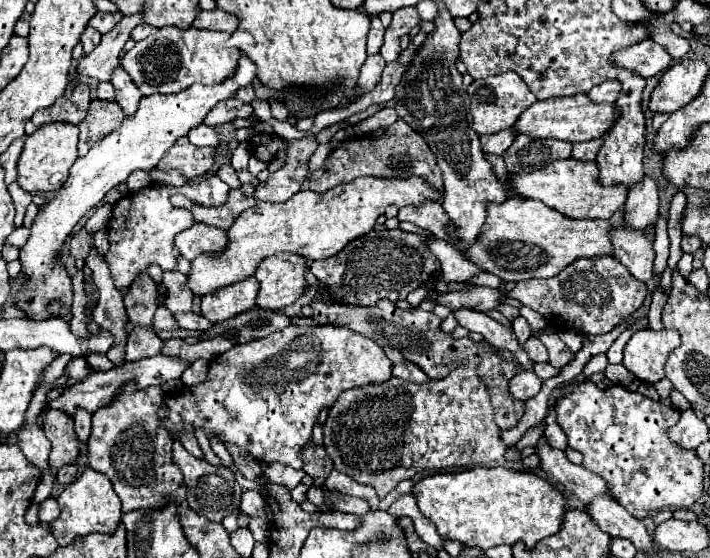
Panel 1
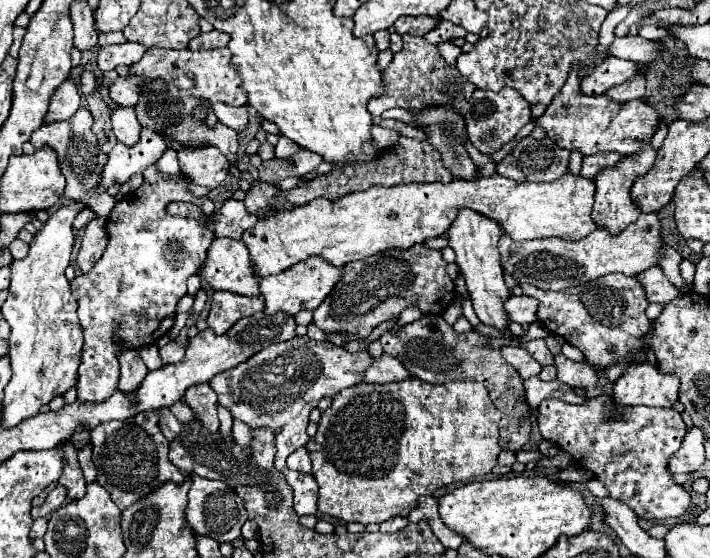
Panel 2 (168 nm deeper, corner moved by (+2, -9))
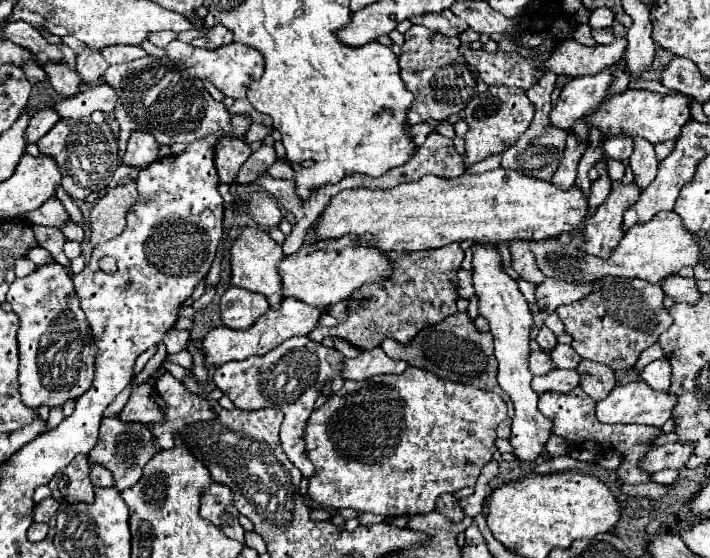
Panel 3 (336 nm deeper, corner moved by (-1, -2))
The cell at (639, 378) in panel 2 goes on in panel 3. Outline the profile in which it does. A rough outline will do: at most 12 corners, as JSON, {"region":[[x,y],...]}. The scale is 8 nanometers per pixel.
{"region":[[644,381],[618,385],[598,401],[600,423],[662,427],[674,395]]}

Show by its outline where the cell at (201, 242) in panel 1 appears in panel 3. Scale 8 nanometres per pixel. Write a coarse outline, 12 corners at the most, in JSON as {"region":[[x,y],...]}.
{"region":[[260,229],[232,243],[232,285],[282,303],[282,247]]}

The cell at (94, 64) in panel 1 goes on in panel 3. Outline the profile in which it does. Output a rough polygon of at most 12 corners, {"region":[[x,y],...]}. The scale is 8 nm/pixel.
{"region":[[54,109],[30,117],[26,145],[38,143],[58,121]]}

